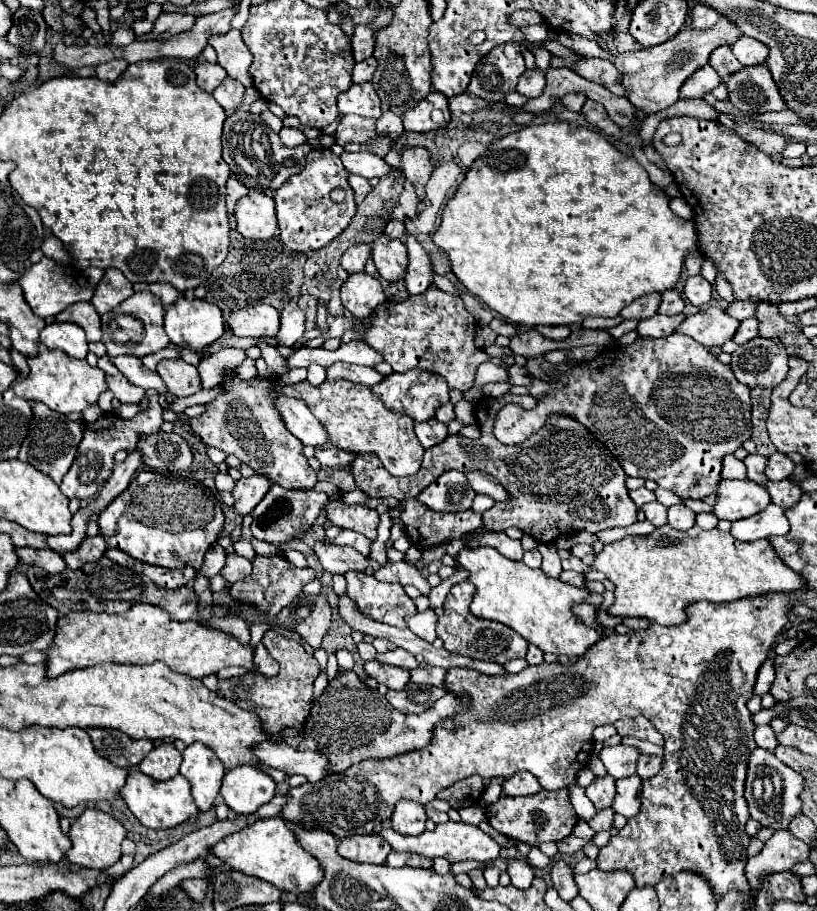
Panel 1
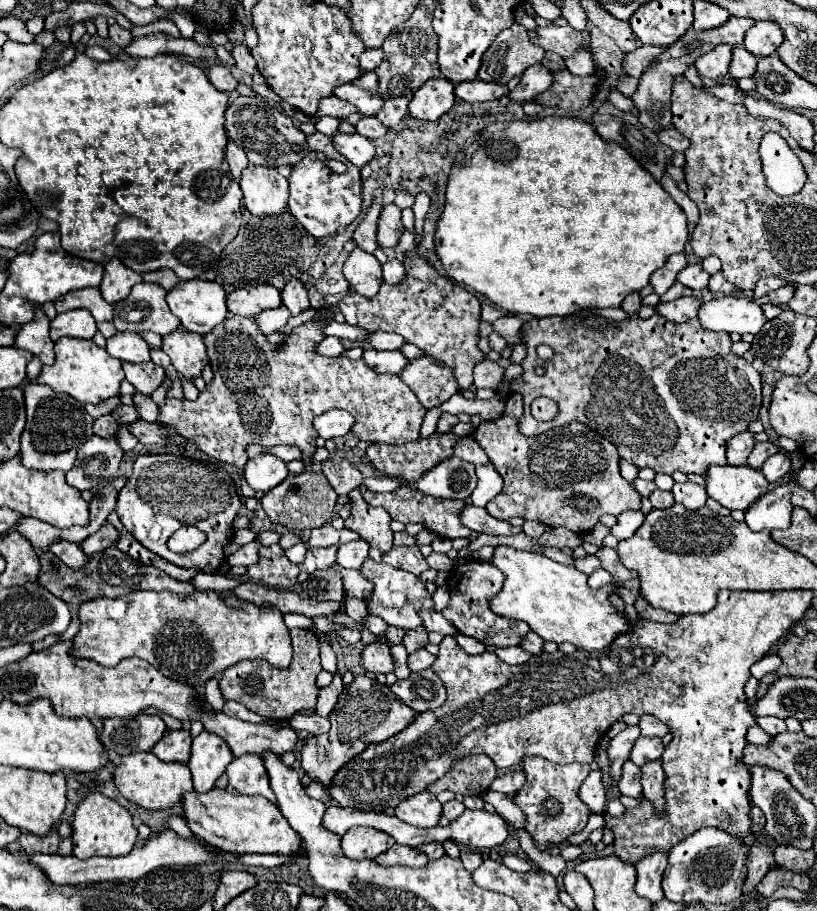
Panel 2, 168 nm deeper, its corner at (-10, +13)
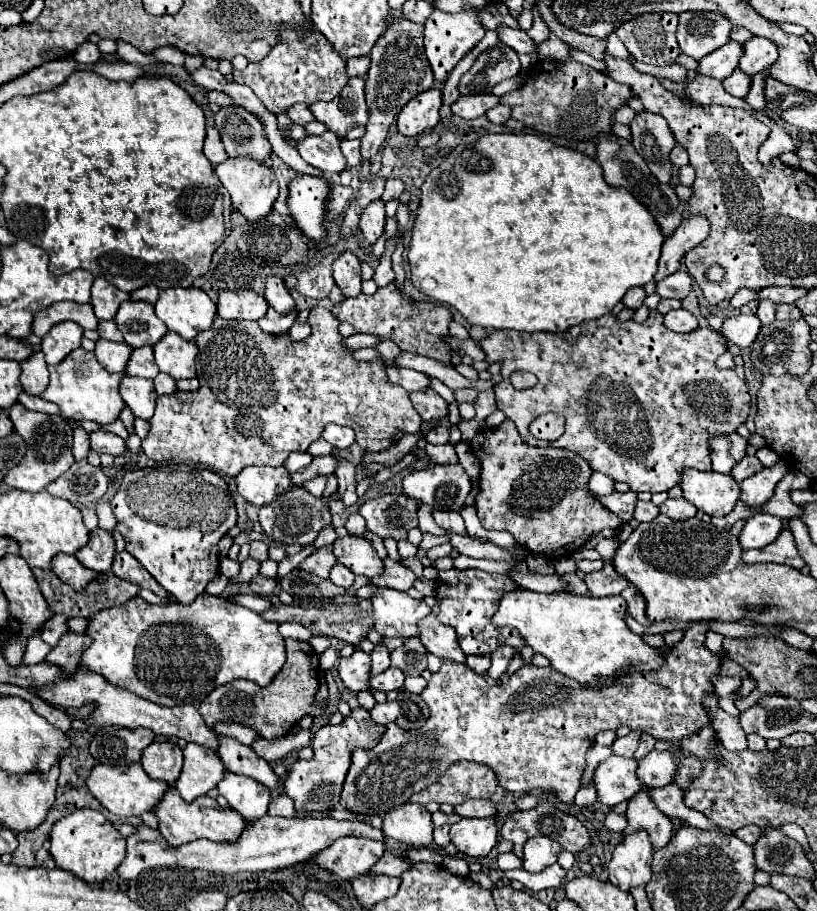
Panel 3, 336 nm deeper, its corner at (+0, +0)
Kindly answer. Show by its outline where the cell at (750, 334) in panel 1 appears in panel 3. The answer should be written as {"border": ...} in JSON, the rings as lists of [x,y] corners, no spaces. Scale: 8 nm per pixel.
{"border":[[[760,301],[760,307],[758,307],[756,315],[758,315],[758,319],[762,321],[762,325],[768,325],[768,323],[774,321],[774,309],[776,309],[774,303],[770,303],[770,301]]]}

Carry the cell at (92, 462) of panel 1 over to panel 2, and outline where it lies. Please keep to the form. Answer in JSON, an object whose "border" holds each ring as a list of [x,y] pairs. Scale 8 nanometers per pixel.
{"border":[[[92,436],[80,450],[74,468],[66,472],[66,482],[78,490],[98,490],[116,478],[124,452],[116,440]]]}

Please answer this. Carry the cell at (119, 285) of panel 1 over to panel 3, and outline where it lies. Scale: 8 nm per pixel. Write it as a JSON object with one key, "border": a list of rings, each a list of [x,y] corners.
{"border":[[[96,277],[94,285],[92,285],[92,307],[98,319],[114,319],[118,305],[122,301],[128,301],[130,295],[116,289],[114,285],[110,285],[104,277]]]}

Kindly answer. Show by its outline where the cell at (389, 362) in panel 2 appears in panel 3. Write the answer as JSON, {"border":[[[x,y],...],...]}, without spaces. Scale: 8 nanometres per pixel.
{"border":[[[386,365],[386,377],[388,377],[388,381],[394,381],[396,385],[404,387],[408,393],[426,389],[430,385],[430,381],[428,381],[428,377],[424,373],[418,373],[414,369],[406,369],[406,367]]]}

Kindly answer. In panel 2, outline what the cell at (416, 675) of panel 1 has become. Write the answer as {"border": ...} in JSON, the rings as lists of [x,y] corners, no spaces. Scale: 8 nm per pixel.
{"border":[[[422,648],[422,650],[412,652],[412,654],[408,656],[408,668],[410,668],[412,672],[420,672],[420,670],[424,670],[424,668],[430,668],[430,664],[432,664],[434,660],[436,660],[436,656],[428,654],[428,652]]]}

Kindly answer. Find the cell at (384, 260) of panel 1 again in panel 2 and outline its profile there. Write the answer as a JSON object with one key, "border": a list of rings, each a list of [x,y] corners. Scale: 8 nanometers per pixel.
{"border":[[[384,204],[378,218],[378,246],[394,248],[402,236],[402,230],[404,226],[400,222],[400,208],[396,204]]]}

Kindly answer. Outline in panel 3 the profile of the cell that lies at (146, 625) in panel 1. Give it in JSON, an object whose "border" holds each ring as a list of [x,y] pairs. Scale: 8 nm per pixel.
{"border":[[[208,593],[196,597],[192,605],[170,603],[162,607],[150,605],[142,597],[134,597],[124,605],[114,605],[112,609],[94,613],[88,623],[86,635],[92,637],[92,645],[80,659],[82,667],[92,673],[104,675],[112,685],[124,687],[142,699],[166,707],[182,703],[200,705],[212,689],[232,683],[234,679],[250,679],[258,685],[268,685],[286,661],[284,639],[278,633],[278,623],[264,621],[258,613],[228,599],[212,597]]]}

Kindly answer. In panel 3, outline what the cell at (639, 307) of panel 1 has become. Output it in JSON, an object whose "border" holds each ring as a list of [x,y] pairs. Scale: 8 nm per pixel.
{"border":[[[688,217],[686,221],[682,221],[680,229],[676,229],[676,233],[664,241],[662,257],[658,261],[658,271],[654,275],[654,281],[658,283],[664,277],[676,273],[680,269],[686,251],[690,251],[702,239],[706,239],[708,231],[710,231],[708,221],[704,217]]]}

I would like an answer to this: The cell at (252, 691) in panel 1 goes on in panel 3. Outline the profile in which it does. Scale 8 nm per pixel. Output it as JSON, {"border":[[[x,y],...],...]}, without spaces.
{"border":[[[286,639],[286,663],[268,687],[260,687],[254,681],[244,681],[244,679],[232,681],[232,685],[222,685],[220,689],[214,689],[202,701],[200,713],[206,721],[206,725],[212,725],[216,721],[234,721],[234,723],[254,729],[264,739],[276,739],[276,737],[282,737],[284,733],[288,733],[290,727],[294,727],[306,713],[316,713],[316,715],[320,713],[320,709],[316,709],[312,705],[312,697],[314,697],[316,689],[318,689],[318,653],[312,649],[310,643]]]}

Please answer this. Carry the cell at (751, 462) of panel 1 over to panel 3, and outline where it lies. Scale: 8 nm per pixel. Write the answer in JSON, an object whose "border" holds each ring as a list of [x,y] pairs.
{"border":[[[744,457],[744,459],[730,471],[730,475],[740,483],[740,481],[744,481],[746,477],[758,473],[762,467],[764,467],[764,465],[760,463],[758,457]]]}

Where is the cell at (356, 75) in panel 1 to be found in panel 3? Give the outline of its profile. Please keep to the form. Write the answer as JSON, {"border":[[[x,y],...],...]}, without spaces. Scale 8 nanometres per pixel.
{"border":[[[356,57],[356,59],[346,59],[346,73],[348,77],[366,77],[368,67],[370,67],[370,57]]]}

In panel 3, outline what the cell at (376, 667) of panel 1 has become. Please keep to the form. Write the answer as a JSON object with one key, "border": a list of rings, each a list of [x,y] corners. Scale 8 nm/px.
{"border":[[[356,649],[354,655],[348,659],[340,659],[338,665],[342,683],[352,691],[370,689],[370,669],[372,669],[370,655],[364,653],[362,649]]]}

